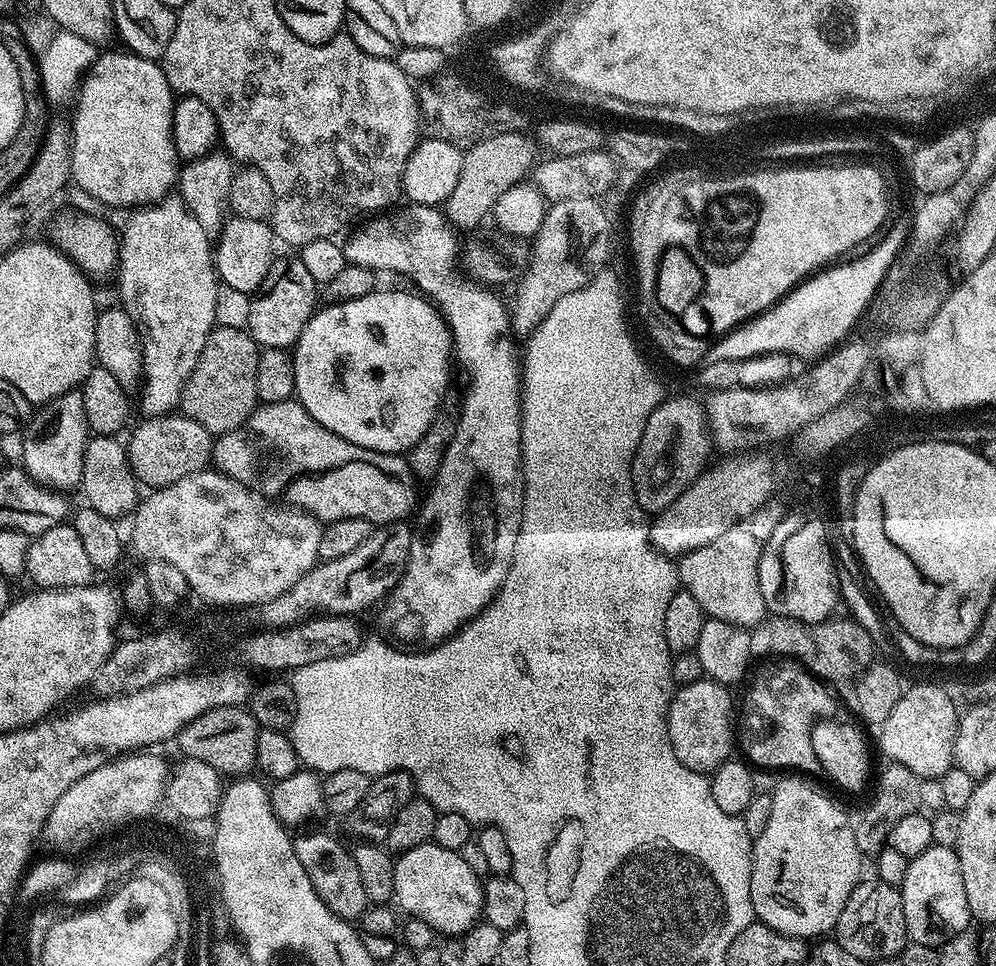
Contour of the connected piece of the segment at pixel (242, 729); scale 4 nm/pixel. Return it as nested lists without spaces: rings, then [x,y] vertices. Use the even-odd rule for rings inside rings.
[[[215,708],[205,712],[203,716],[186,724],[178,734],[178,747],[190,758],[196,758],[201,764],[207,764],[209,769],[223,774],[228,778],[244,778],[249,775],[248,771],[256,768],[256,734],[258,725],[247,711],[240,712],[235,716],[232,708]]]

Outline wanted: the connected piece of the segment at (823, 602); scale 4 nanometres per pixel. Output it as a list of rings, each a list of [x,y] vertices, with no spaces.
[[[819,525],[797,527],[800,532],[787,539],[787,543],[776,538],[763,545],[760,554],[762,598],[766,598],[766,606],[773,617],[815,626],[829,619],[837,611],[838,603],[833,599],[831,565],[828,565],[828,550],[824,547]]]

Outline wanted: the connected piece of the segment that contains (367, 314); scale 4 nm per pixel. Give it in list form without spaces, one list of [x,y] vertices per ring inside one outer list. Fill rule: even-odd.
[[[374,290],[369,296],[363,296],[357,300],[342,300],[339,304],[328,304],[313,312],[308,320],[308,325],[302,330],[294,345],[292,357],[292,377],[296,383],[294,389],[295,399],[317,421],[324,425],[328,431],[349,441],[360,450],[369,448],[372,452],[404,452],[410,448],[408,440],[408,428],[413,428],[416,434],[423,434],[433,427],[436,420],[436,411],[448,392],[448,379],[452,376],[452,360],[454,364],[454,345],[452,343],[452,329],[442,315],[439,307],[431,299],[412,292],[380,292]]]

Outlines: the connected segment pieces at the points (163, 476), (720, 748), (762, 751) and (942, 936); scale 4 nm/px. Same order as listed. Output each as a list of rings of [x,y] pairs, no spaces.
[[[175,415],[152,416],[149,420],[142,421],[133,430],[132,437],[126,440],[128,464],[133,476],[141,485],[149,484],[147,487],[152,490],[165,488],[167,484],[173,484],[178,478],[187,476],[193,466],[207,465],[213,451],[214,436],[204,426],[186,415]]]
[[[707,678],[685,684],[673,695],[672,705],[668,708],[668,737],[674,746],[674,754],[686,767],[695,772],[711,774],[720,765],[726,763],[732,752],[732,700],[728,697],[729,689]]]
[[[776,658],[768,664],[756,677],[751,677],[752,685],[748,688],[748,701],[744,704],[744,752],[743,755],[757,769],[789,768],[792,774],[808,774],[804,772],[821,771],[818,754],[814,754],[812,727],[825,718],[831,717],[838,706],[838,700],[830,691],[829,685],[817,679],[801,663],[792,658]]]
[[[933,843],[916,857],[909,859],[904,883],[900,885],[902,906],[906,910],[906,930],[912,944],[935,949],[947,943],[973,923],[966,902],[966,886],[962,878],[960,856],[955,847]]]

